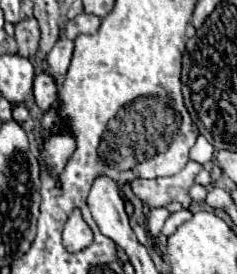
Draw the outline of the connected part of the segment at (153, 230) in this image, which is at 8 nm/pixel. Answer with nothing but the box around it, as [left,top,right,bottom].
[148,207,170,247]

